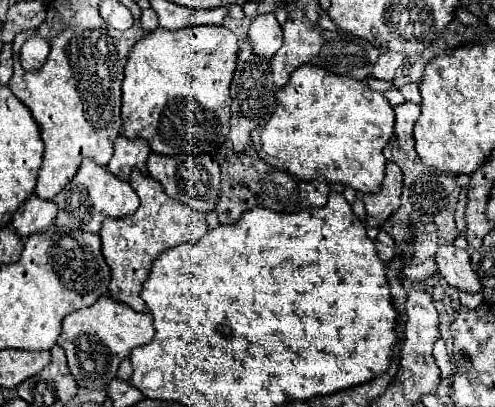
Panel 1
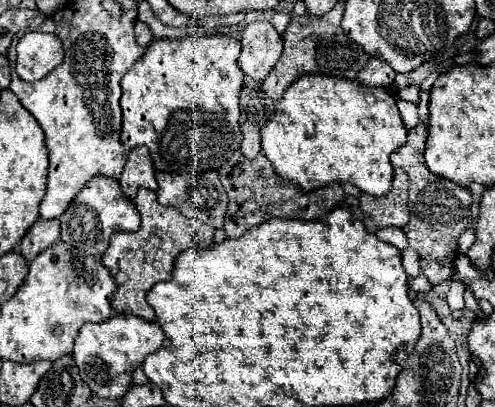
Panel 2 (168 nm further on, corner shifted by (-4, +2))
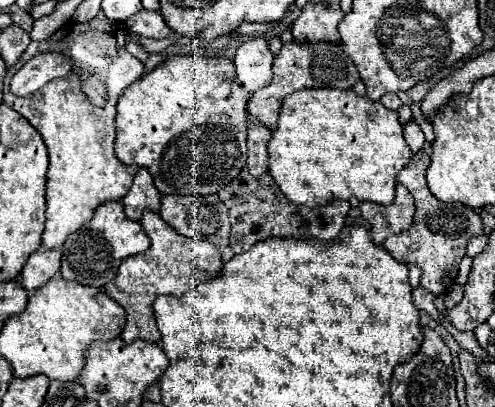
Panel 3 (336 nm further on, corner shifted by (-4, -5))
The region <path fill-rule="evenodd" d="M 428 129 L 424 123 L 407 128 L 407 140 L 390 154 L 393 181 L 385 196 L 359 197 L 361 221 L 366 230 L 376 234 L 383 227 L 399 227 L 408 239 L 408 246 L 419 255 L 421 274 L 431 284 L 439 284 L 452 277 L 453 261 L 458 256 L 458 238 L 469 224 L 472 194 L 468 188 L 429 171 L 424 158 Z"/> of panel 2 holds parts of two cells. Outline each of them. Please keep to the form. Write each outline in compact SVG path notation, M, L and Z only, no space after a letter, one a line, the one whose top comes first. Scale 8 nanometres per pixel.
M424 123L407 128L406 142L395 149L390 154L389 159L393 168L404 170L409 180L407 181L409 220L401 227L401 230L408 239L408 246L419 255L421 274L425 275L426 280L430 281L431 284L439 284L452 277L453 261L459 253L458 238L471 226L468 217L471 214L470 207L473 200L468 188L460 187L457 183L429 171L424 158L427 135L428 129Z
M393 168L393 181L389 193L385 196L359 197L362 209L361 221L366 230L376 234L383 227L399 227L408 223L407 174L401 168Z

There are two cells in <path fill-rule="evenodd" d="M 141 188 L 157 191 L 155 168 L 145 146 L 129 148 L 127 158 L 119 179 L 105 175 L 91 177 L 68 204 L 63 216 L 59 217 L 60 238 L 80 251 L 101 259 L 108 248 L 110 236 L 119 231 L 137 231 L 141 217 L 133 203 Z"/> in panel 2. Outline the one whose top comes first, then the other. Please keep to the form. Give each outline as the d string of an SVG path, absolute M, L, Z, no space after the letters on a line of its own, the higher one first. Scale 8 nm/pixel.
M145 146L129 148L122 174L117 181L124 195L132 202L141 188L157 191L155 168L149 149Z
M100 175L91 177L72 198L59 221L60 238L66 244L72 244L87 255L101 259L104 250L108 248L110 236L119 231L137 231L140 228L141 217L136 204L124 195L118 181L113 177Z

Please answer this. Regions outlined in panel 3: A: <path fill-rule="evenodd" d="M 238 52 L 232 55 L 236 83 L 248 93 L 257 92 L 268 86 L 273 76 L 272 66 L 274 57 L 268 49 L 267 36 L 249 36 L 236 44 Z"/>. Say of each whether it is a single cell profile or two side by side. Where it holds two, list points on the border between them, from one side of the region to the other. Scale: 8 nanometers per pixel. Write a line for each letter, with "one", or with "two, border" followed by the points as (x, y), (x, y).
A: one

